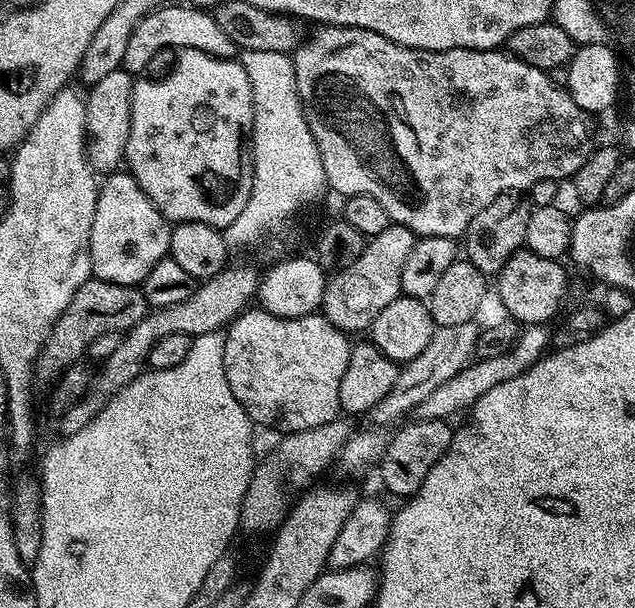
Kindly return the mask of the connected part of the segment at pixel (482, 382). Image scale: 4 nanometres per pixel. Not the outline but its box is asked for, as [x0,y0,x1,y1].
[413,325,551,421]

